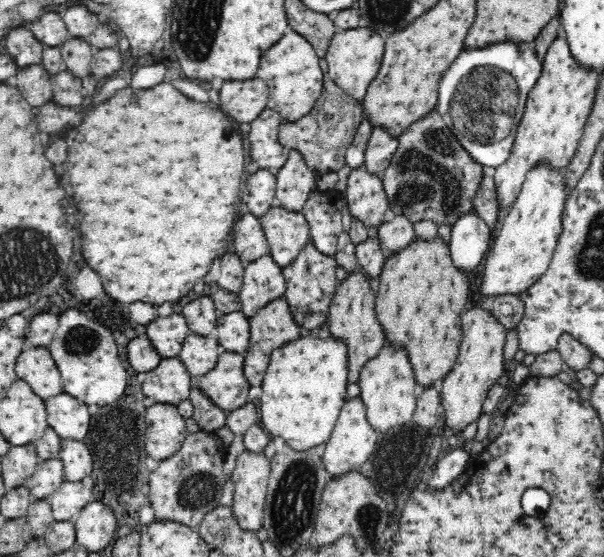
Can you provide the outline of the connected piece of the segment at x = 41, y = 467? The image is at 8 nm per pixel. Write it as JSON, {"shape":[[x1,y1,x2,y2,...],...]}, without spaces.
{"shape":[[58,459,41,460,36,465,34,474,24,482,29,488,32,499,48,499,64,482,62,461]]}

